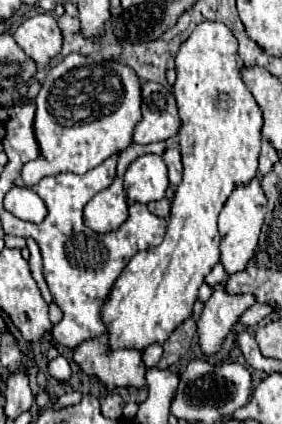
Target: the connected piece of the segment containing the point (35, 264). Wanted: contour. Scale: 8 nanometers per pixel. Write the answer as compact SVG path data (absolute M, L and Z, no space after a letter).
M28 238L26 240L26 246L30 251L29 265L31 274L40 288L42 297L45 299L47 304L50 304L53 298L43 276L43 264L40 249L32 238Z

